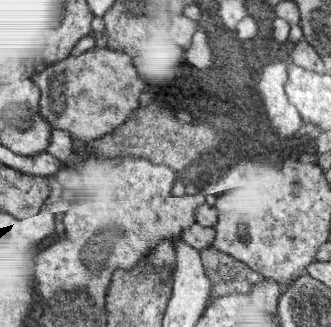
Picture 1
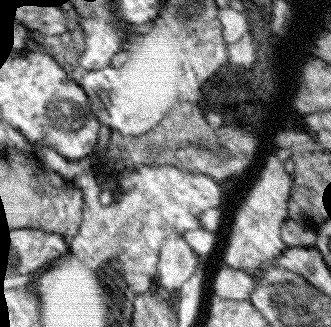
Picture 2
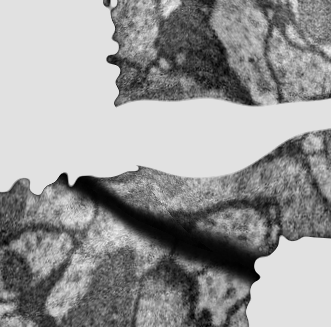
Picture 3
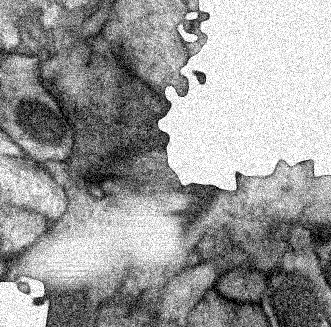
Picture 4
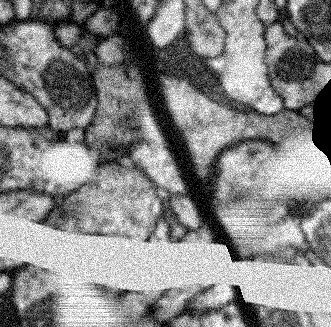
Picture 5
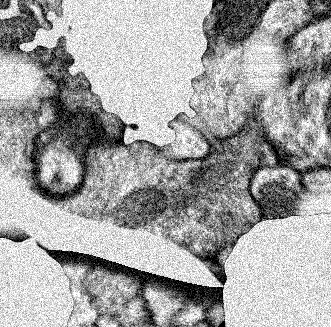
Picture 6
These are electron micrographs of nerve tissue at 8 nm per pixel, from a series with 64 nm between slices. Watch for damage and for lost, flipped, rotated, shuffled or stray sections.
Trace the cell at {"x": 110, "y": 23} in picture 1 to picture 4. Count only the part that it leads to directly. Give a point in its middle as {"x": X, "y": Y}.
{"x": 144, "y": 26}

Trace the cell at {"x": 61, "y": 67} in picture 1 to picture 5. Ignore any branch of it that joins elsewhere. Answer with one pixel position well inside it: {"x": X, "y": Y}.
{"x": 111, "y": 51}

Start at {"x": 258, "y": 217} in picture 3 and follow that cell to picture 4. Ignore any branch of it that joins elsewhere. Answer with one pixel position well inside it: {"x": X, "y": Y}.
{"x": 258, "y": 214}

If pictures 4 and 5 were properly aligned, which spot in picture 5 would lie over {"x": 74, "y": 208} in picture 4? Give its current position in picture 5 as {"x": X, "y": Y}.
{"x": 96, "y": 179}

